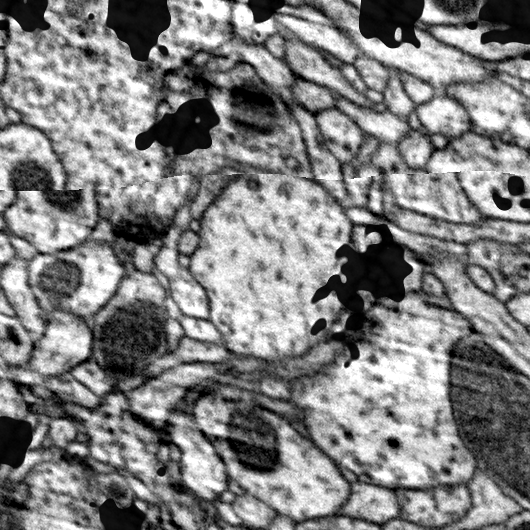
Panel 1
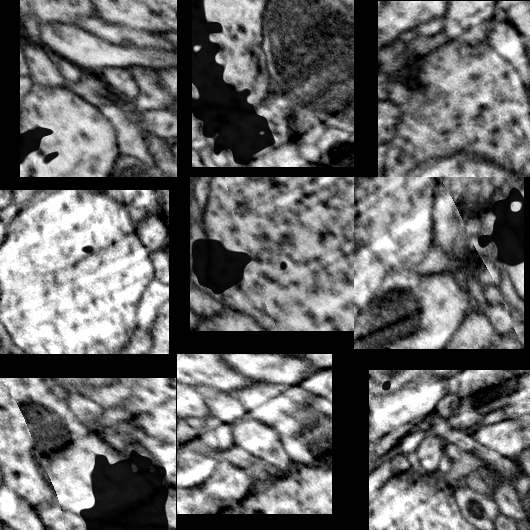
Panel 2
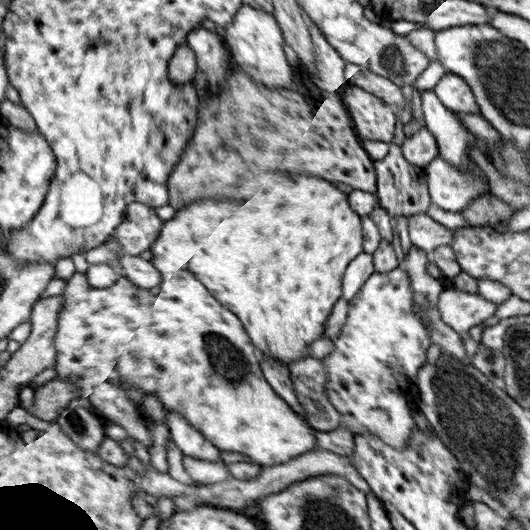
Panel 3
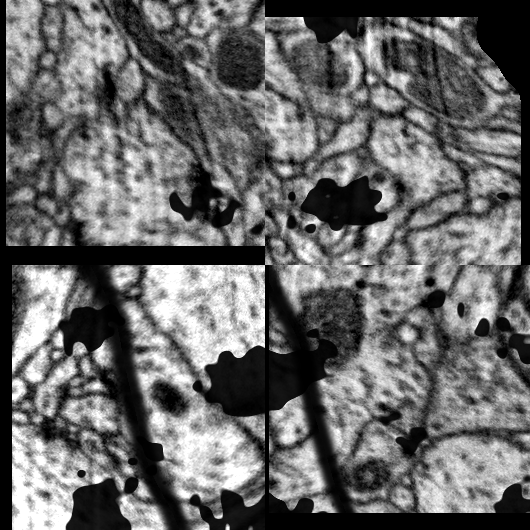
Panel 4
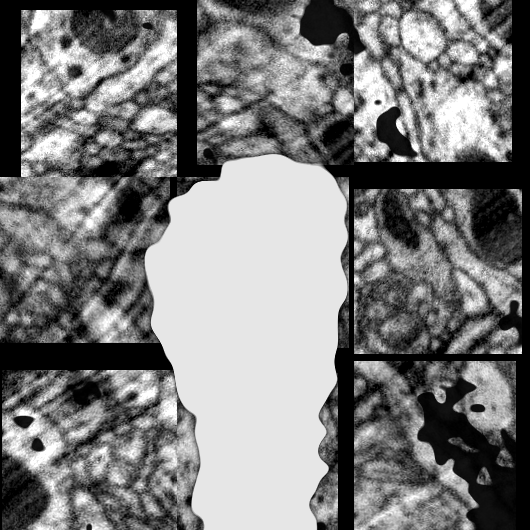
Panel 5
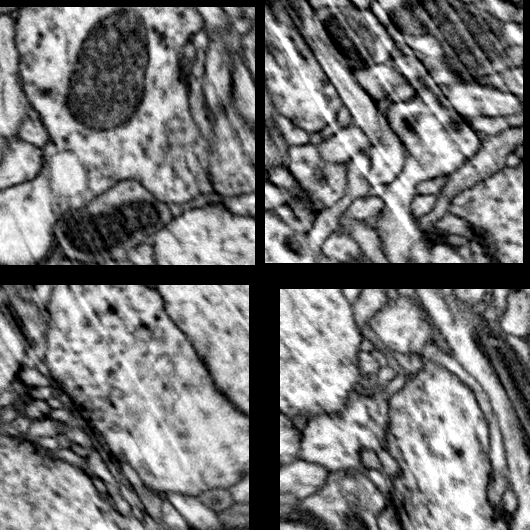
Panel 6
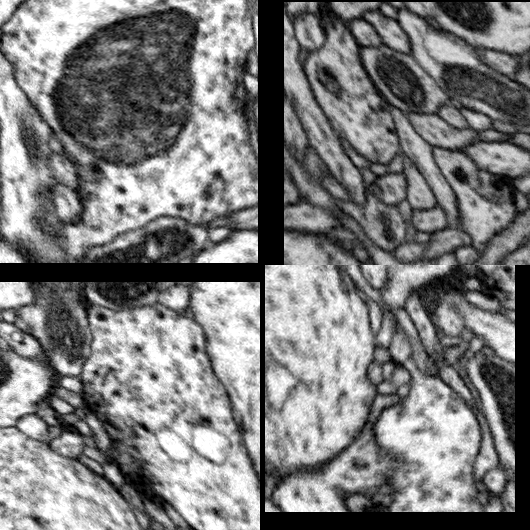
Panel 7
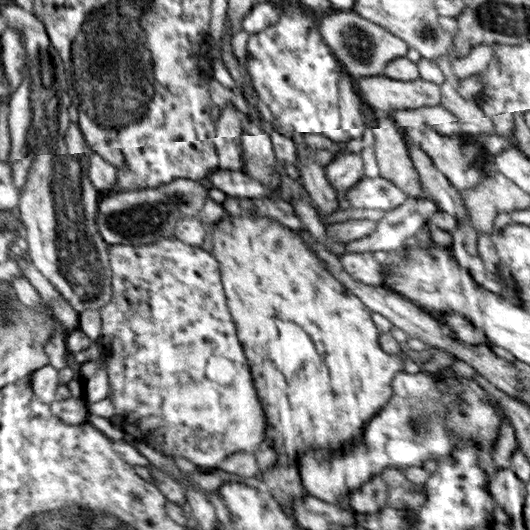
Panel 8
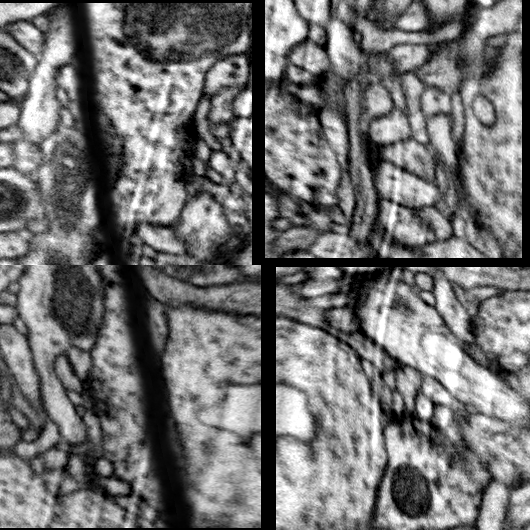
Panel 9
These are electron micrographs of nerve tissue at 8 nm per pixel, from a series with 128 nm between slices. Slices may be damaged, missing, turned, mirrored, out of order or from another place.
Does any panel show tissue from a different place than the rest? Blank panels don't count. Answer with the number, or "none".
5

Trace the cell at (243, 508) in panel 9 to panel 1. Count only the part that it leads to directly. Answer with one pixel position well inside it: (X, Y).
(275, 253)

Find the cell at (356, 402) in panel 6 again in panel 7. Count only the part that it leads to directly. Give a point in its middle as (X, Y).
(307, 499)

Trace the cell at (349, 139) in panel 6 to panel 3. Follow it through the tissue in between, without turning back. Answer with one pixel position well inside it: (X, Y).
(422, 148)

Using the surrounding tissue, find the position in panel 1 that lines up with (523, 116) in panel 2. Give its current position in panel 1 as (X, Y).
(305, 155)

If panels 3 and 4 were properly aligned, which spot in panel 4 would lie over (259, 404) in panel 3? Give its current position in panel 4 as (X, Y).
(214, 445)

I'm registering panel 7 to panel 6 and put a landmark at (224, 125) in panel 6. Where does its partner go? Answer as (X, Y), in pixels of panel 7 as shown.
(297, 141)

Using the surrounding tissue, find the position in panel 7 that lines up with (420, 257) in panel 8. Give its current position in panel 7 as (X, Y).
(417, 266)

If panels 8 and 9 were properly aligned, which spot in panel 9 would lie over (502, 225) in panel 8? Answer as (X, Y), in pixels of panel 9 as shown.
(479, 295)

